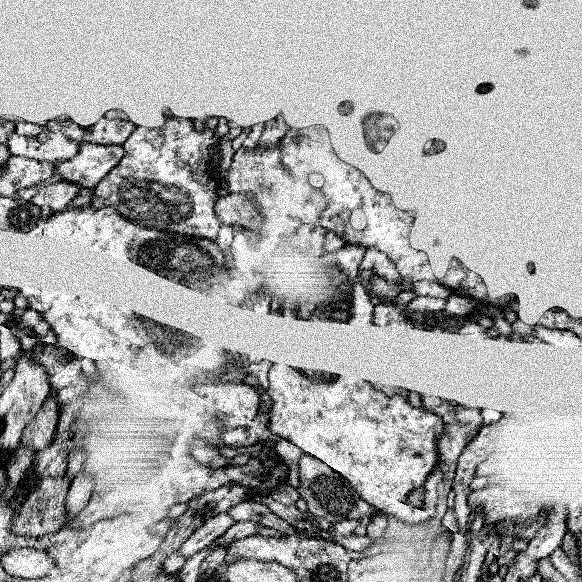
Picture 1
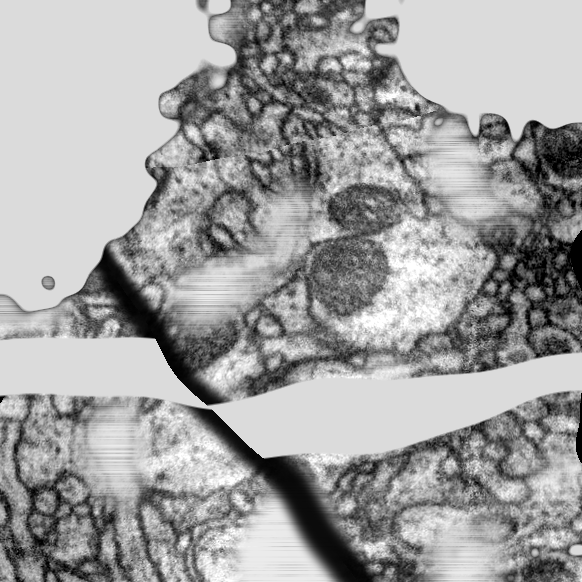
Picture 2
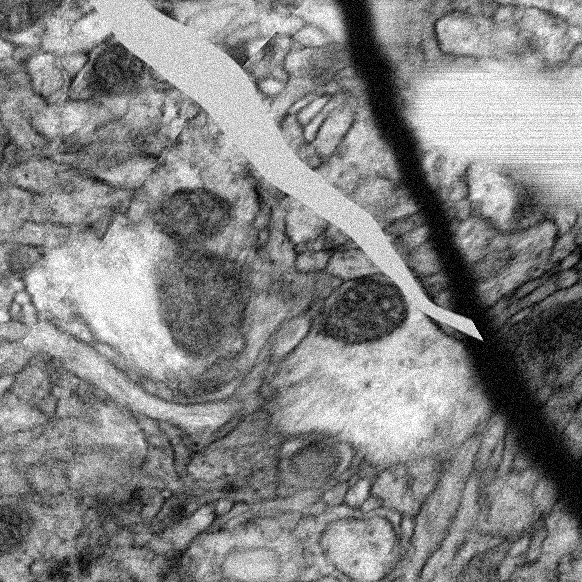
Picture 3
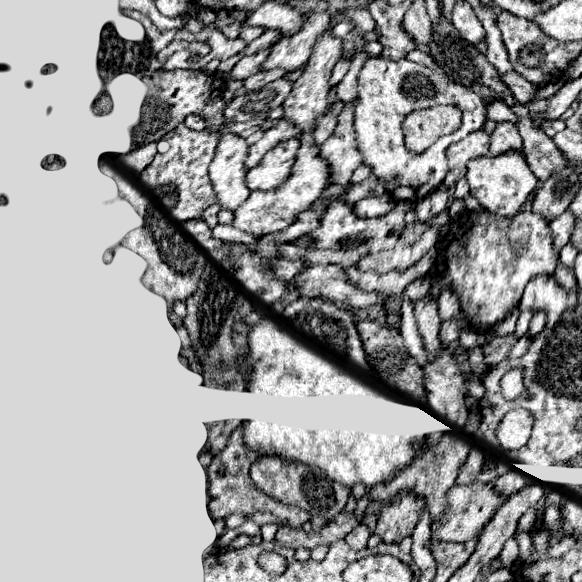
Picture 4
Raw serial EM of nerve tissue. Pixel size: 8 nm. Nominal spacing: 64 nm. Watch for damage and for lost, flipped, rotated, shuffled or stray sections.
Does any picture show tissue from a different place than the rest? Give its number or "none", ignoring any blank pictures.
none

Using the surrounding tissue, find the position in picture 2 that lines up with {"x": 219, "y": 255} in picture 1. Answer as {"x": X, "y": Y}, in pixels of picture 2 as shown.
{"x": 305, "y": 256}

